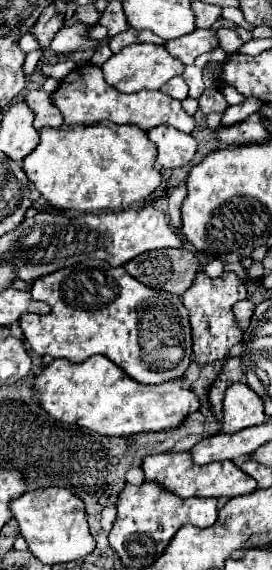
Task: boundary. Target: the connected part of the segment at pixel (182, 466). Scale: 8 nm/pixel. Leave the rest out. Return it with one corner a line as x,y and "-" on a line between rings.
160,453
160,455
148,455
142,463
146,481
154,481
162,485
166,491
184,497
238,497
252,493
256,489
256,481
244,471
240,471
232,461
220,461
220,463
208,463
208,465
196,465
192,459
188,459
188,453

